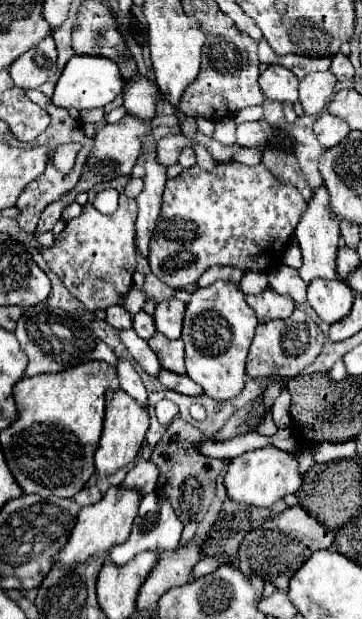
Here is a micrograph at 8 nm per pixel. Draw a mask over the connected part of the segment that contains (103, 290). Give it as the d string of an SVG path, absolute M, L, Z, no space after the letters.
M128 176L114 178L110 188L120 190L120 204L114 214L98 214L92 206L94 196L104 190L102 184L88 192L88 204L84 214L66 222L60 236L54 238L54 246L44 248L42 256L48 262L48 268L64 282L72 296L76 296L86 310L94 312L96 308L106 310L112 304L122 304L124 296L132 288L132 274L136 272L136 200L128 198L122 188L126 186Z

